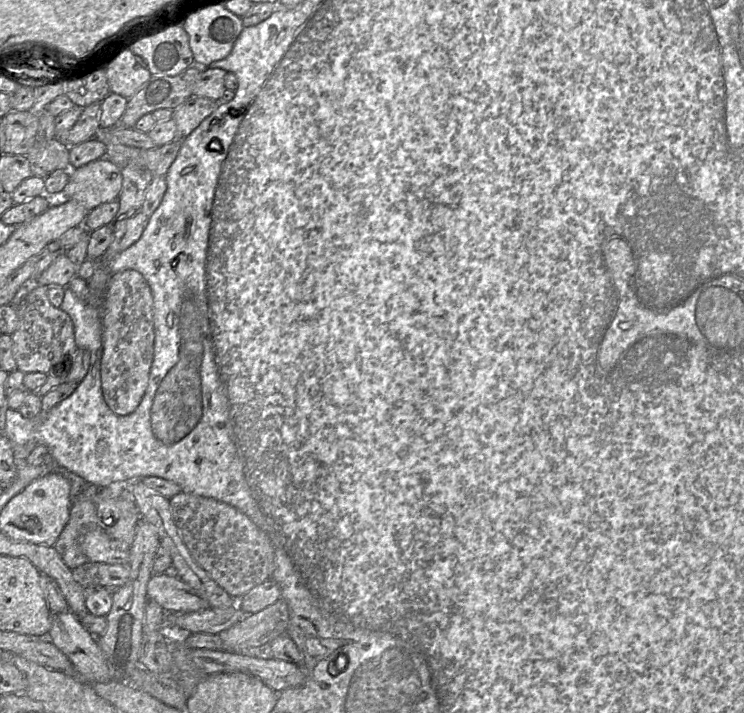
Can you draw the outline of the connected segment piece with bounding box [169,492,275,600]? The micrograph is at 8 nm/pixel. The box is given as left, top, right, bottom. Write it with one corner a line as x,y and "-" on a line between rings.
181,492
169,501
174,521
192,557
232,598
240,599
254,587
271,579
275,568
274,544
270,536
248,516
229,504
192,493

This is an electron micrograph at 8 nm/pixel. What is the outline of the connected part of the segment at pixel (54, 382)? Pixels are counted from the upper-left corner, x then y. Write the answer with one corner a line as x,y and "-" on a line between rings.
77,349
72,357
67,357
58,363
64,364
61,368
57,369
57,364
51,368
46,383
36,393
43,397
63,383
81,383
89,371
90,358
88,350

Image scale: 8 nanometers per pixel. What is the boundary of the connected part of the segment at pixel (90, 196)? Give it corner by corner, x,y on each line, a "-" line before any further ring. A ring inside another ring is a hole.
106,157
100,158
76,169
70,169
70,179
63,189
66,200
75,200
88,211
102,203
112,202
118,198
122,188
122,170

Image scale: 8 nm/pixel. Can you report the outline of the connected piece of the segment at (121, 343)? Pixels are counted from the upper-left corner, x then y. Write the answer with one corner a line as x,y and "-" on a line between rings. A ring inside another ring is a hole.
125,270
111,275
101,299
103,397
116,415
132,414
145,395
154,359
154,302
141,273

